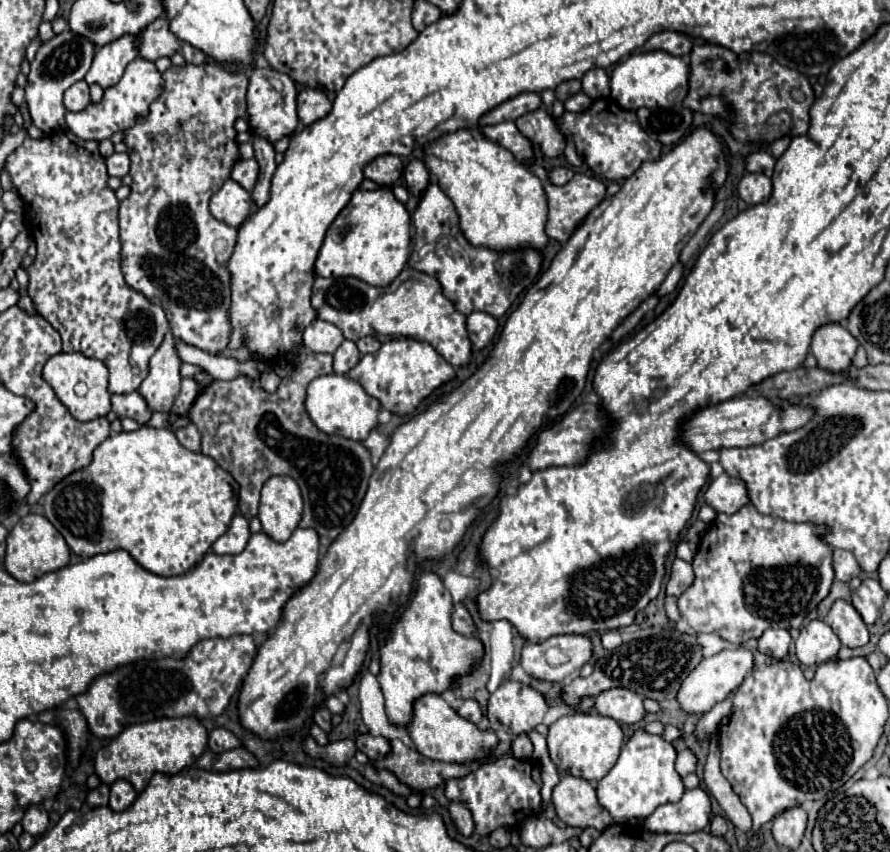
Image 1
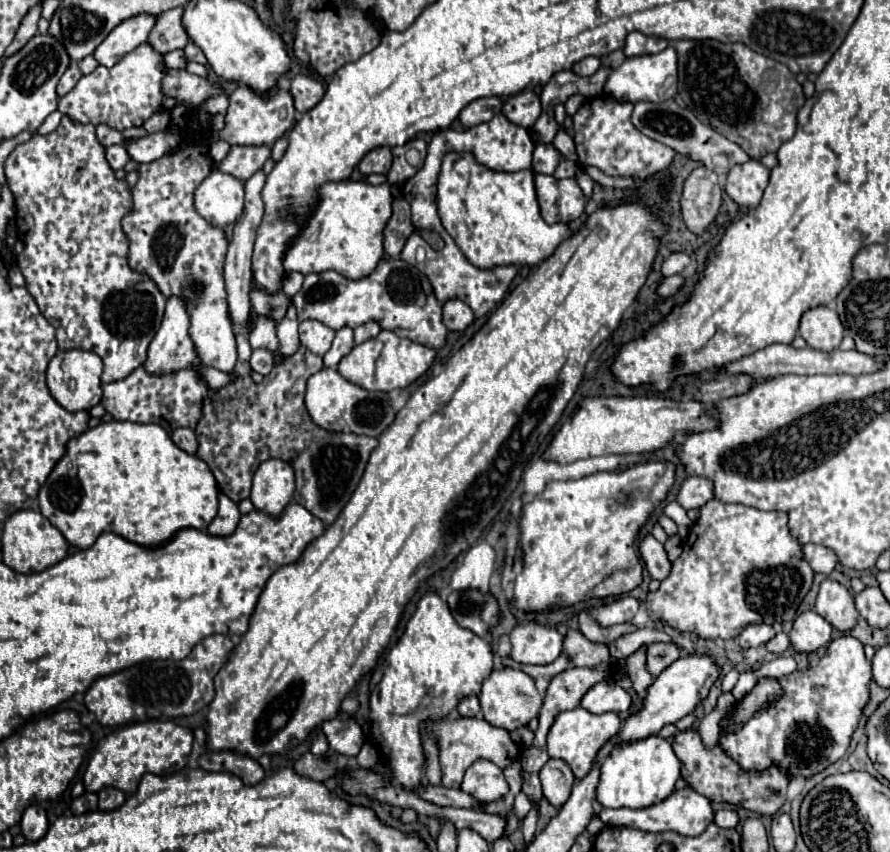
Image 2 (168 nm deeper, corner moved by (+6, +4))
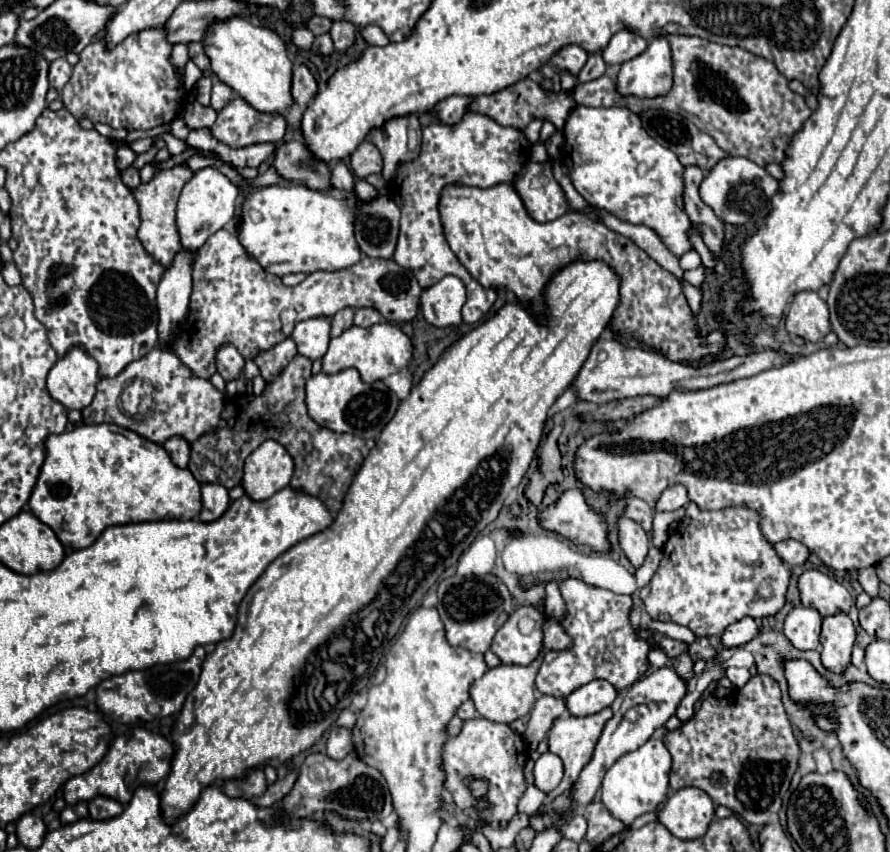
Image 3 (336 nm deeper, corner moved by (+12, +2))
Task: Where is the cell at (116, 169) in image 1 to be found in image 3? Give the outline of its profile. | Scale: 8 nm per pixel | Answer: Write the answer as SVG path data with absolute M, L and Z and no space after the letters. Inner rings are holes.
M116 147L116 167L118 171L124 171L132 165L136 153L130 147Z

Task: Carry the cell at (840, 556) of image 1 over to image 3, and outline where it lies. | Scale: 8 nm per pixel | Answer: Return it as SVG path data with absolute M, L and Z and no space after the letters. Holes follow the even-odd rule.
M780 541L774 545L776 553L784 559L784 563L788 567L796 567L796 565L804 565L810 557L810 551L800 543L800 541Z

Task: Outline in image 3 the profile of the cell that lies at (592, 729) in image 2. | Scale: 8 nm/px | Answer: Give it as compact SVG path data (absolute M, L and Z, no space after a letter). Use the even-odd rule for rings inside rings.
M606 707L600 713L594 713L594 715L588 715L588 717L572 717L570 715L570 717L564 717L564 719L558 717L554 721L554 725L552 725L550 733L548 733L548 749L550 749L550 753L554 753L554 755L558 755L562 759L562 763L564 763L564 779L560 781L560 785L552 793L548 793L550 799L554 799L556 795L560 795L560 793L564 793L564 791L568 791L572 787L572 781L576 781L580 769L588 763L588 757L592 757L592 749L596 747L596 741L598 741L600 733L602 733L602 729L604 729L604 725L606 725L606 721L610 717L612 717L612 709Z

